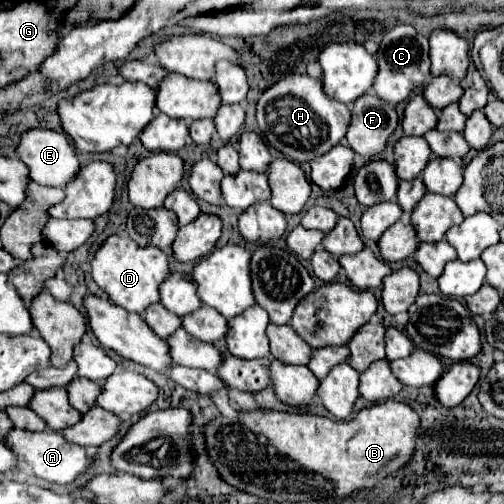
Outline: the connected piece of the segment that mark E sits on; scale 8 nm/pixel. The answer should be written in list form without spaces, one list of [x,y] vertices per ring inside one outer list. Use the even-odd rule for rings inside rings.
[[[44,128],[28,130],[20,140],[18,156],[30,168],[30,178],[44,186],[64,188],[68,182],[74,180],[76,172],[82,168],[82,162],[78,160],[68,136],[64,132],[56,132],[56,130],[44,130]]]

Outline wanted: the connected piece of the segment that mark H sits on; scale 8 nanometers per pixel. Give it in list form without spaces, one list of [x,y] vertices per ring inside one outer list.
[[[292,74],[270,86],[258,100],[258,126],[270,146],[280,150],[292,162],[310,162],[326,154],[346,134],[350,124],[348,104],[340,104],[324,96],[322,80],[308,74]]]

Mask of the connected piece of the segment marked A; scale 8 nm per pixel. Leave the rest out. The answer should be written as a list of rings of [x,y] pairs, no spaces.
[[[14,428],[8,434],[8,440],[6,442],[8,442],[8,448],[12,448],[22,462],[28,462],[30,464],[32,472],[38,478],[44,478],[48,482],[68,484],[74,478],[78,478],[80,474],[84,474],[92,466],[92,462],[94,462],[92,458],[88,458],[84,446],[78,446],[74,442],[68,442],[64,436],[60,436],[56,432],[50,432],[50,430],[44,430],[44,432],[28,432],[28,430]]]

